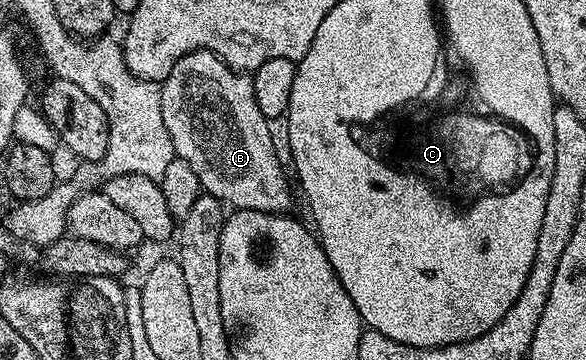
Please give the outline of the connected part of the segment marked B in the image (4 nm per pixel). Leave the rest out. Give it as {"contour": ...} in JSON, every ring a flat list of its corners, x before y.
{"contour":[[211,52,185,54,161,81,161,118,165,118,165,130,169,130,176,157,189,162,206,195,214,196,232,209,248,208,276,214,292,211,291,184,283,173,286,172,285,166,277,162,277,154,273,154,268,119,261,114,261,110,257,110,250,75,235,71]]}

